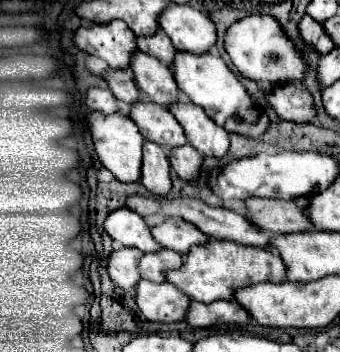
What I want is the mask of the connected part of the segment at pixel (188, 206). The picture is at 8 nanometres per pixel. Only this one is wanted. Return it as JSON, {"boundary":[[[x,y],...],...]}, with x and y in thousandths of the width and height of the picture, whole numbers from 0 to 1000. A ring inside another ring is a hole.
{"boundary":[[[376,554],[371,560],[371,588],[400,599],[412,616],[435,616],[435,611],[482,611],[482,616],[529,616],[565,639],[576,639],[600,668],[612,662],[618,679],[665,679],[665,685],[694,685],[706,696],[753,696],[753,702],[782,702],[794,685],[788,662],[765,662],[765,651],[753,651],[747,639],[735,639],[735,628],[712,611],[700,611],[694,599],[676,599],[665,588],[618,588],[588,565],[488,565],[488,560],[459,560],[441,565],[429,554]]]}

